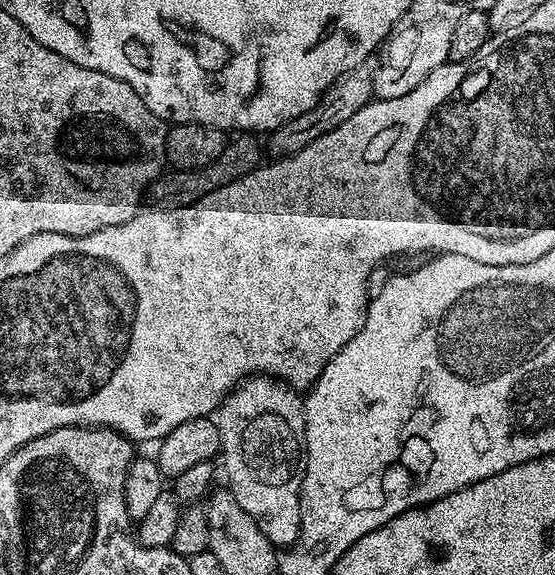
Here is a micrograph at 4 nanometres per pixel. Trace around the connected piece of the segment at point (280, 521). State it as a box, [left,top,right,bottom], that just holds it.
[215,375,305,547]

